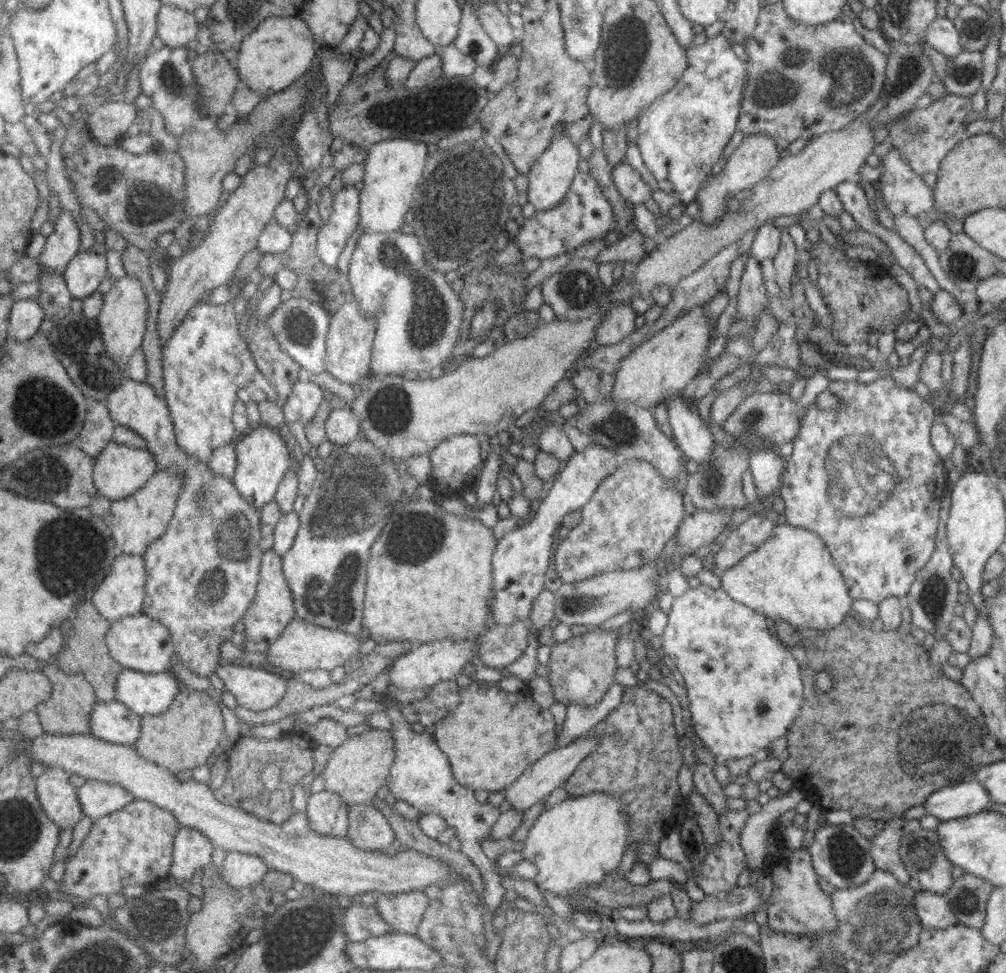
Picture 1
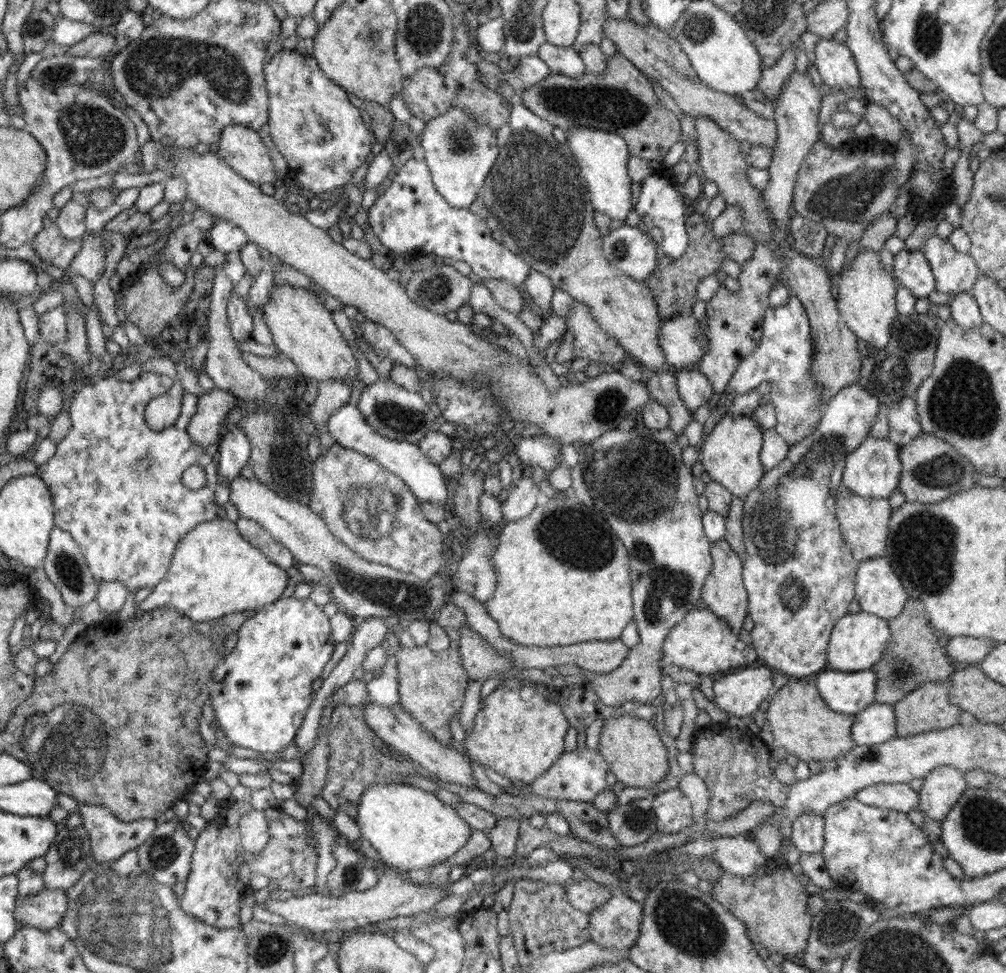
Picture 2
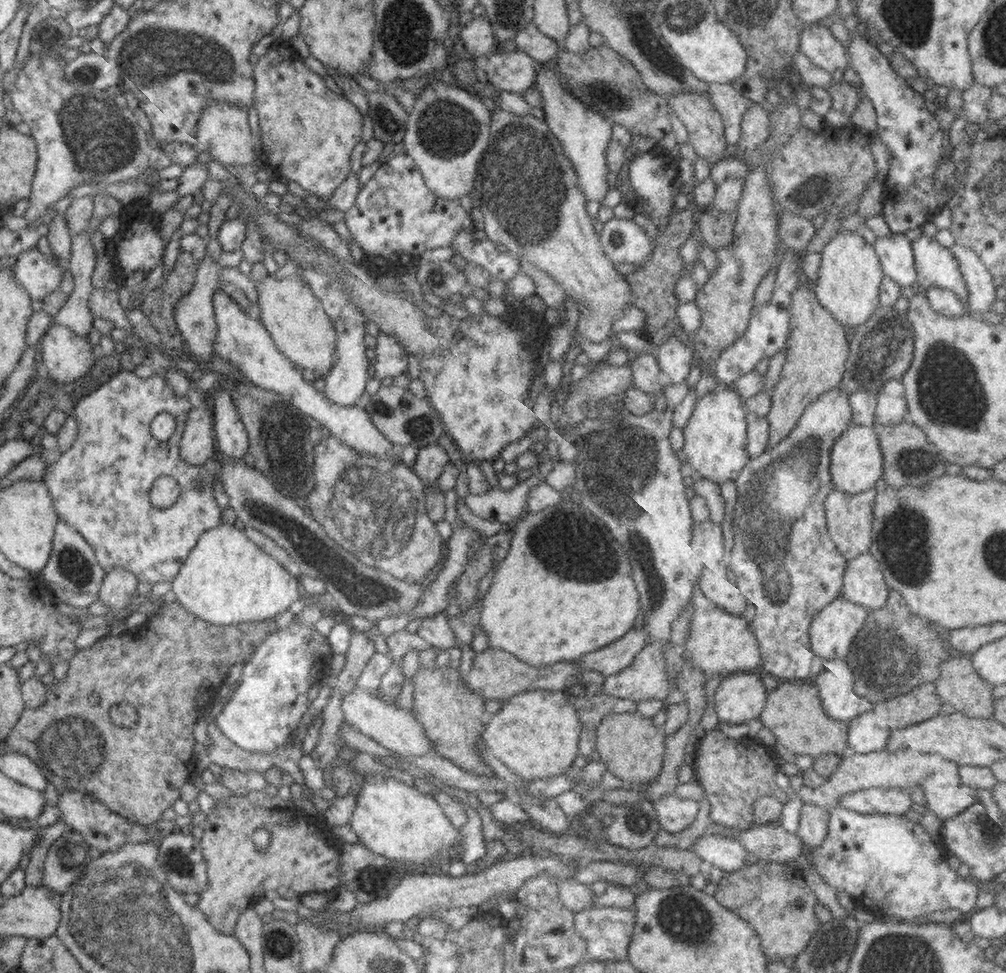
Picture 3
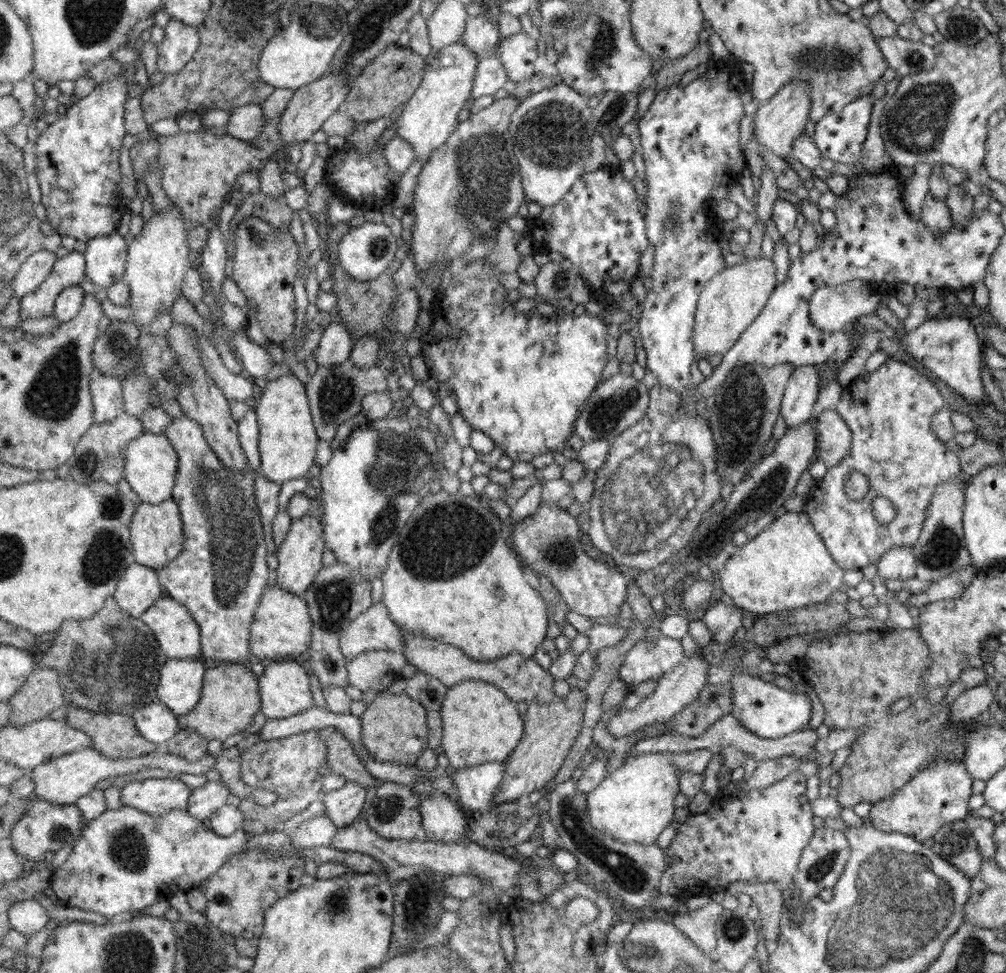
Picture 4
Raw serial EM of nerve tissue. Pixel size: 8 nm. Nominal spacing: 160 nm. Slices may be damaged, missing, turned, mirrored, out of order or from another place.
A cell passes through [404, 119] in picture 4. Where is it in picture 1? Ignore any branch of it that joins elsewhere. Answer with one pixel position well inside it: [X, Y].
[393, 168]

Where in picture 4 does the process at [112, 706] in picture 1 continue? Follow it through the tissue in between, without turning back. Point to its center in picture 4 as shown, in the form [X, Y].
[156, 723]

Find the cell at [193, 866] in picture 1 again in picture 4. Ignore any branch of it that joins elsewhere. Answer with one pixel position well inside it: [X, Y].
[203, 803]

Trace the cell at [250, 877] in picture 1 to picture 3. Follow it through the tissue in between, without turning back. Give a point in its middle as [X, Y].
[729, 856]

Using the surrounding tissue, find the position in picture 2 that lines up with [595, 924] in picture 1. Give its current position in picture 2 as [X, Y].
[410, 924]

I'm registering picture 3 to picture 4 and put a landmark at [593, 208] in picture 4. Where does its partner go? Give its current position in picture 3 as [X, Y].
[403, 201]

